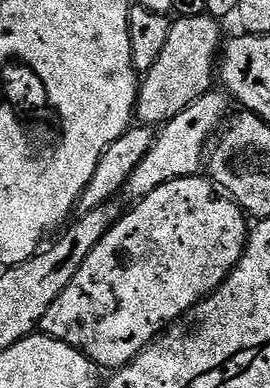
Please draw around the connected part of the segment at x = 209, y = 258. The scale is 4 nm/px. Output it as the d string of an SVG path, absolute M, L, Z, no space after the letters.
M210 178L174 179L157 189L153 189L153 193L138 200L134 206L135 208L128 215L126 212L111 226L109 233L105 233L103 240L95 246L93 253L89 253L89 257L85 257L85 261L81 265L81 269L77 269L73 281L69 281L69 285L63 290L61 297L57 297L57 301L53 301L53 305L49 305L49 313L45 313L45 317L38 326L38 330L42 334L53 337L57 341L65 341L65 345L69 345L80 351L85 357L89 357L91 362L100 369L106 369L106 367L118 369L133 362L152 341L158 339L164 331L168 330L176 319L182 317L186 311L191 310L201 300L214 293L226 281L231 270L241 261L243 250L247 247L248 216L244 215L242 209L235 204L234 199L220 193Z

